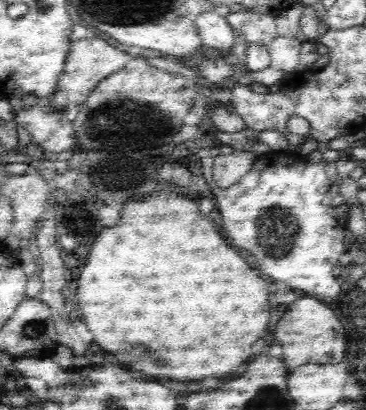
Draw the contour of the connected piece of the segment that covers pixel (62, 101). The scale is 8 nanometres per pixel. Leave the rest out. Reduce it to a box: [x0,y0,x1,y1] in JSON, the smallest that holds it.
[53,36,131,108]

